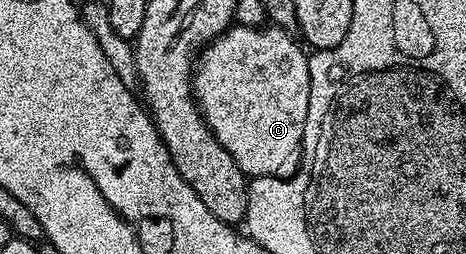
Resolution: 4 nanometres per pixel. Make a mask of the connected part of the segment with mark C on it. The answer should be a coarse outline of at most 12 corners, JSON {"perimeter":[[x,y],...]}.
{"perimeter":[[278,26],[198,53],[193,95],[244,176],[300,171],[308,53]]}

